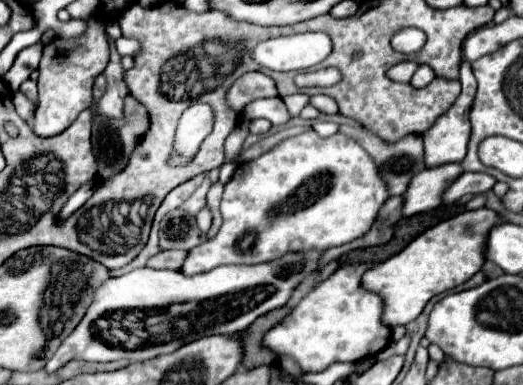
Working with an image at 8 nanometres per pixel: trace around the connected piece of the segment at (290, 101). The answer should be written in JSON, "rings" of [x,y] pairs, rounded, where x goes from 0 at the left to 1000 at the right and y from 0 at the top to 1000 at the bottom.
{"rings":[[[556,244],[556,249],[541,249],[537,260],[545,265],[556,301],[572,301],[572,291],[591,270],[591,255],[595,249],[587,249],[587,244]]]}

